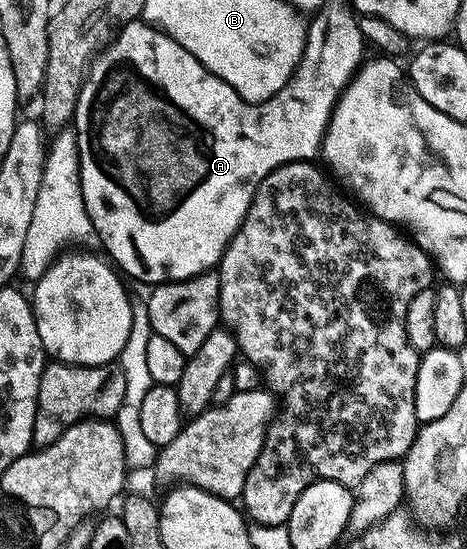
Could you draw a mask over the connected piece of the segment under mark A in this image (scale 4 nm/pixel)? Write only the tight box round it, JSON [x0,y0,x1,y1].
[73,22,365,286]

